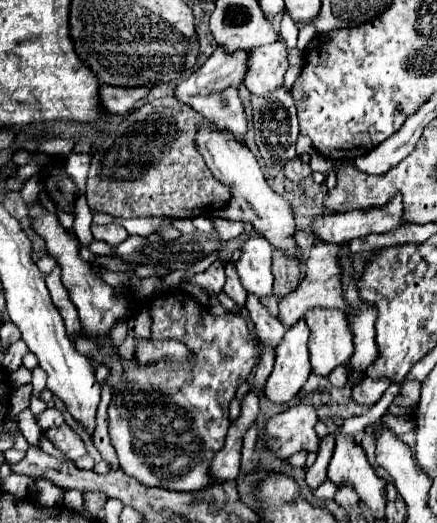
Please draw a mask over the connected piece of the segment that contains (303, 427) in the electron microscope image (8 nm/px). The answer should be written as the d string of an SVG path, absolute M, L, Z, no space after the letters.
M295 405L285 409L279 415L267 419L263 427L263 445L275 457L287 459L297 451L317 453L319 451L319 437L315 433L317 413L311 405Z

